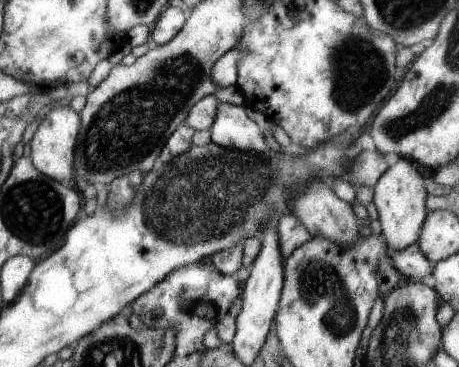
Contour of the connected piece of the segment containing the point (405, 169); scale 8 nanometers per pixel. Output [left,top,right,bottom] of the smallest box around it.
[373,157,428,254]

